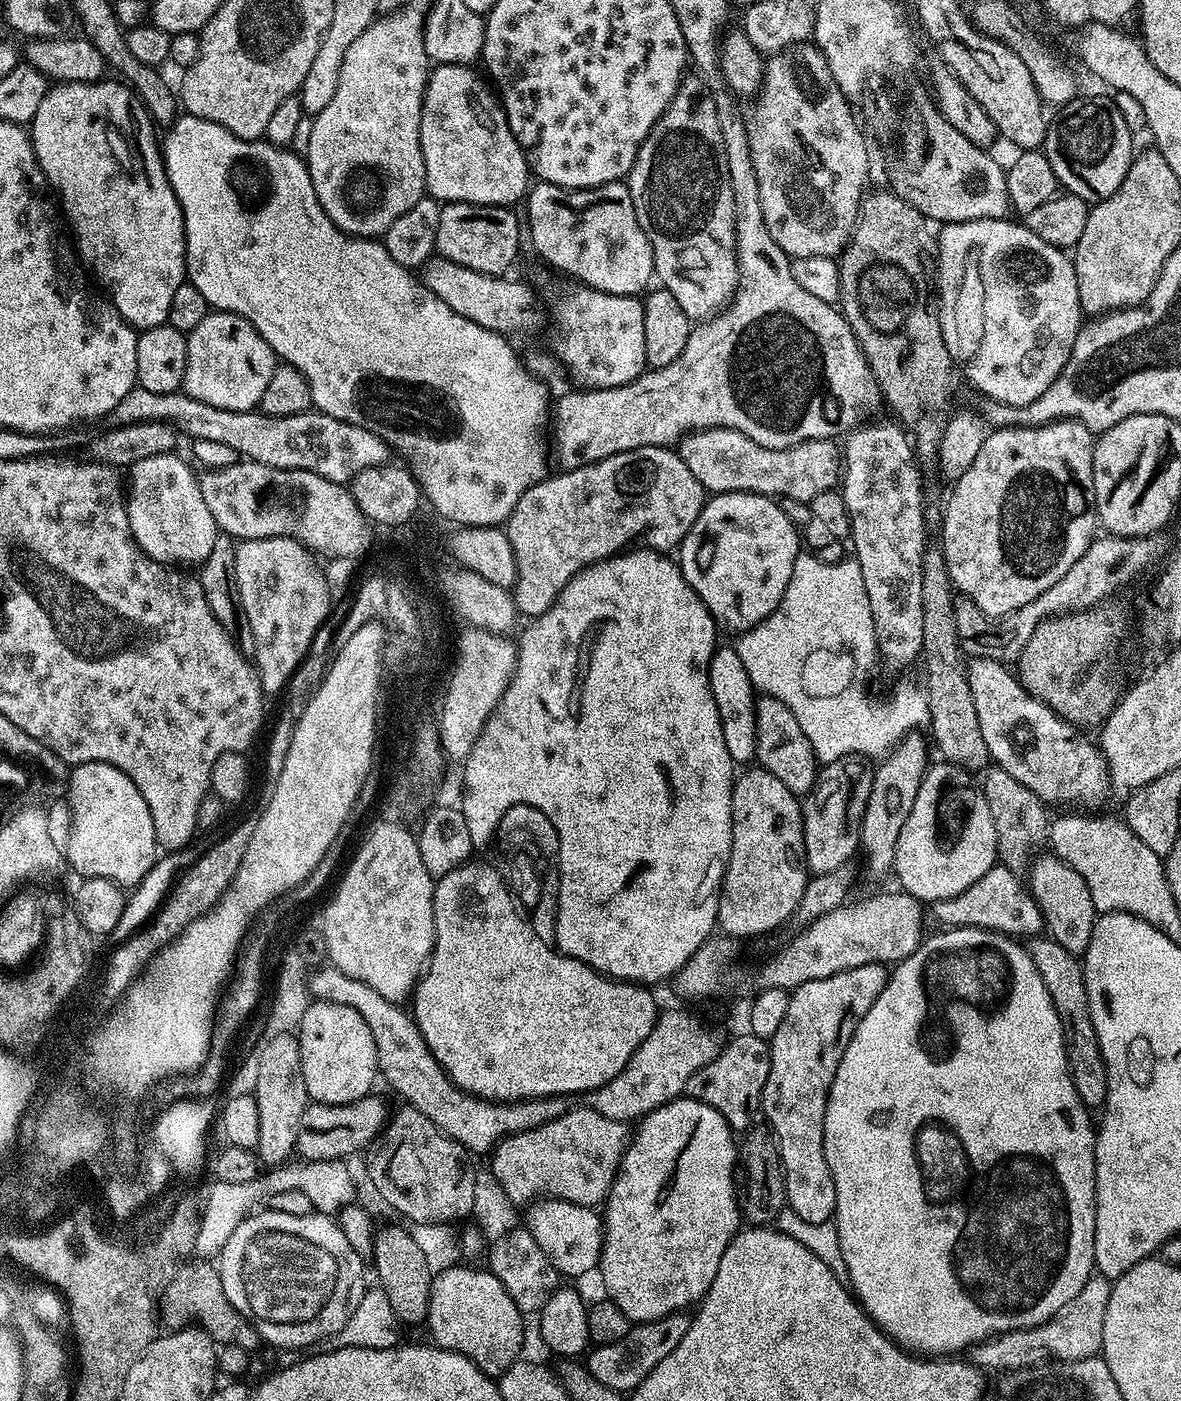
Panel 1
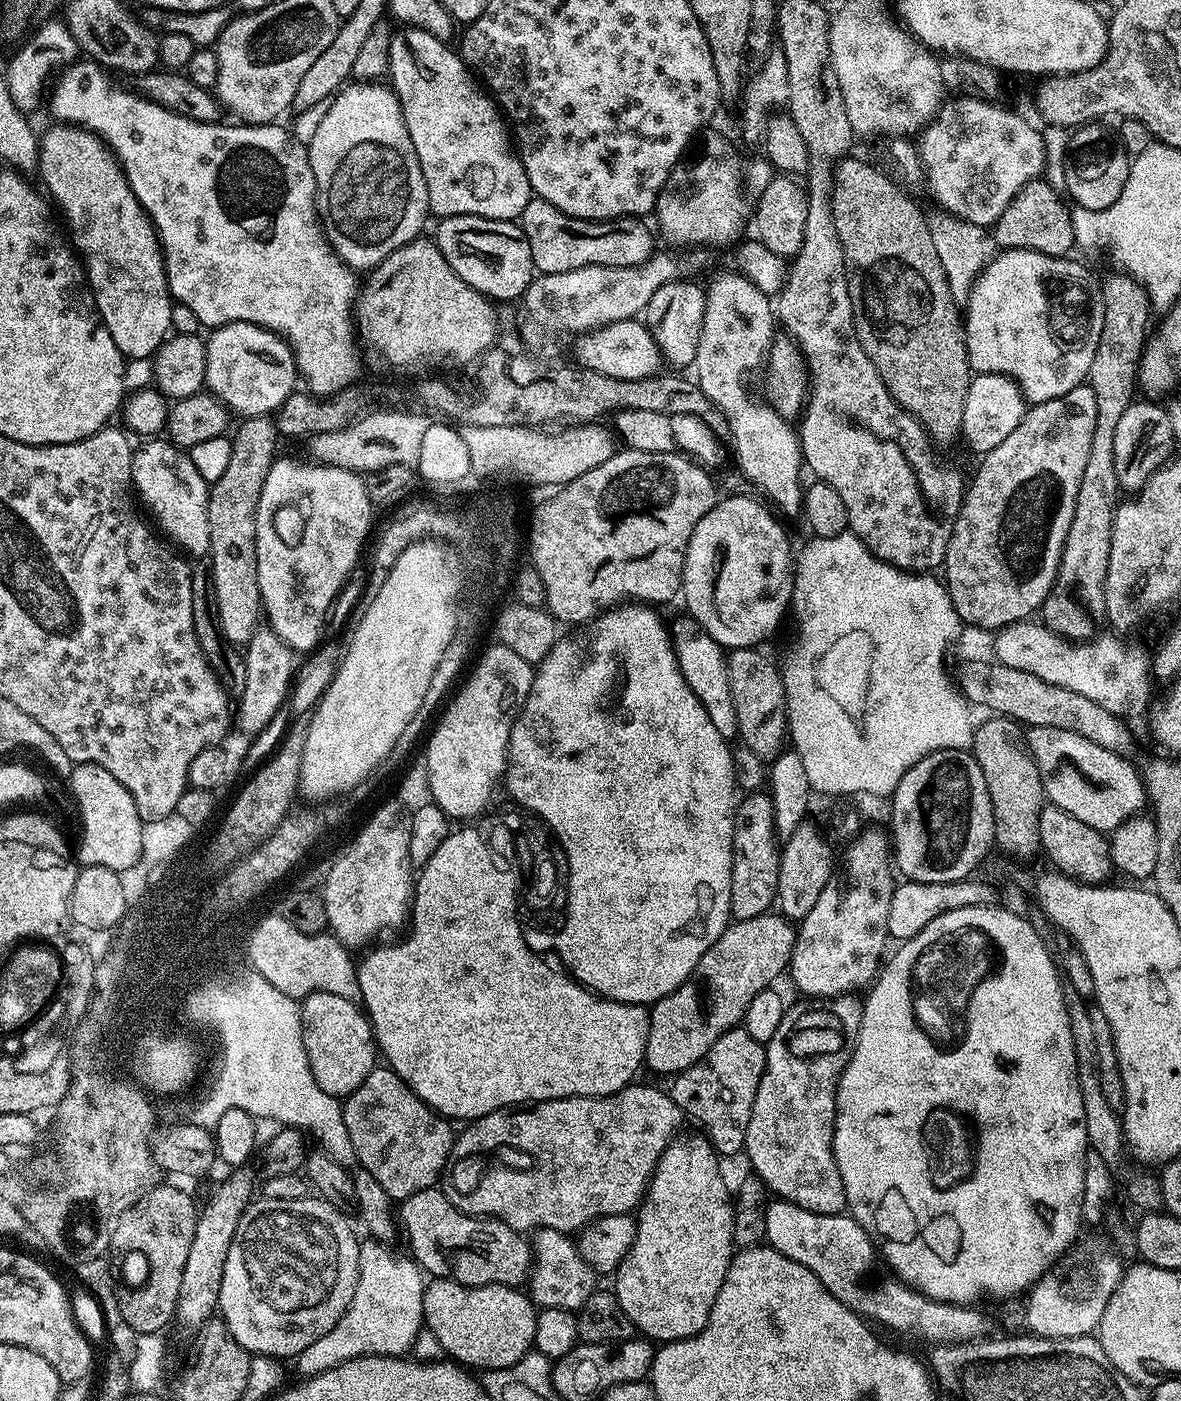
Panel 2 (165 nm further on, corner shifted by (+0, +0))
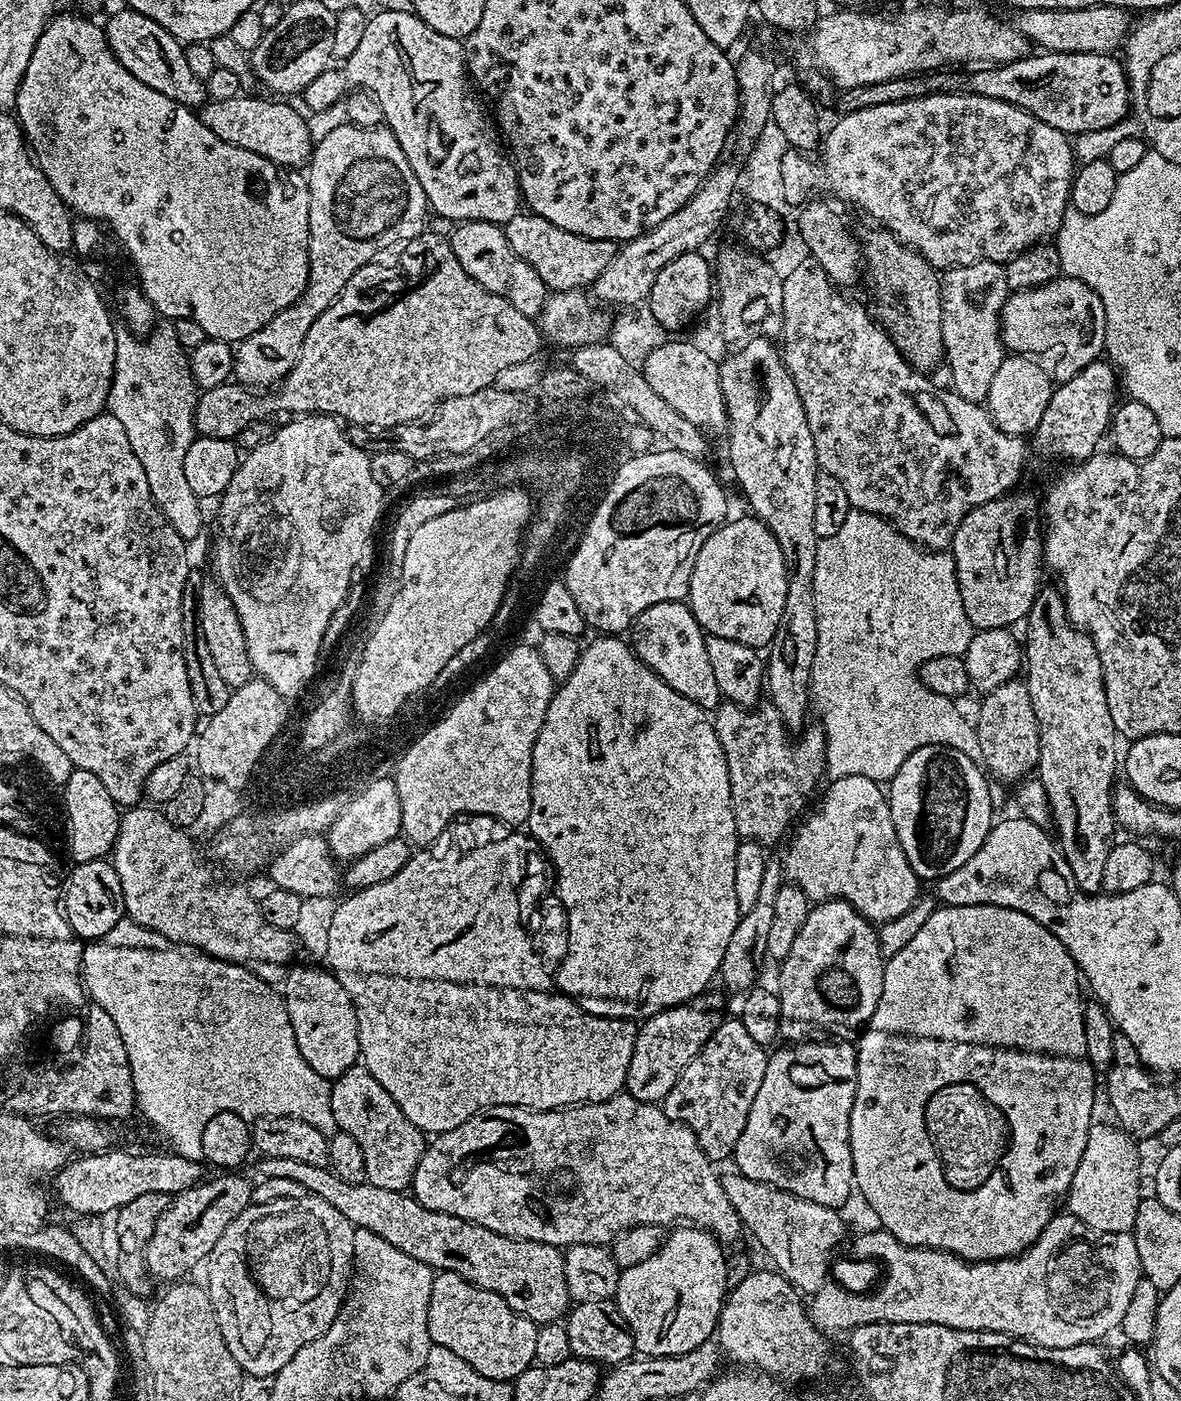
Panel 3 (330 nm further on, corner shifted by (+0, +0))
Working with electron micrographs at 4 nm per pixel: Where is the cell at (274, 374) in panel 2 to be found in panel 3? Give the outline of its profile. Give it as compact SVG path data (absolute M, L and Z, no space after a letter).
M340 122L336 130L330 131L326 138L322 138L314 144L311 157L306 165L306 175L308 178L308 189L310 190L310 230L308 231L308 284L304 288L303 294L295 300L290 306L286 306L278 314L274 314L274 318L270 318L270 322L261 324L256 327L254 334L250 334L246 339L239 341L234 348L234 359L232 362L232 370L235 379L239 383L247 386L252 390L268 390L283 380L285 374L300 361L300 351L302 350L302 342L306 342L306 334L310 331L310 326L314 326L314 322L318 322L318 314L322 314L327 308L340 298L342 290L349 287L352 283L352 275L360 271L362 266L366 266L366 262L370 262L382 250L386 250L395 244L410 242L415 236L420 235L426 228L426 217L429 215L428 199L422 190L422 182L418 182L418 178L414 174L414 170L410 170L410 162L406 162L406 154L402 154L402 146L398 146L398 138L394 138L394 134L387 126L379 128L363 128L357 124L349 124Z

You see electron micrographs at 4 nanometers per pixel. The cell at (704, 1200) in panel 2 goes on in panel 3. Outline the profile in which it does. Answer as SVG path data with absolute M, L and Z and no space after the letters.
M676 1226L665 1235L661 1246L646 1262L623 1269L614 1297L622 1318L626 1318L632 1335L632 1347L641 1357L662 1357L686 1354L713 1339L720 1322L720 1311L729 1293L726 1284L728 1256L725 1245L711 1232L695 1226Z

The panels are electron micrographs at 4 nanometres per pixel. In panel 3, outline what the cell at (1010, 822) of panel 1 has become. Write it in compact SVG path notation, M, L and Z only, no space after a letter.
M1023 679L1008 680L987 693L980 704L980 713L974 716L978 746L982 746L980 760L993 781L1012 786L1031 777L1040 762L1040 731L1030 702L1030 690Z

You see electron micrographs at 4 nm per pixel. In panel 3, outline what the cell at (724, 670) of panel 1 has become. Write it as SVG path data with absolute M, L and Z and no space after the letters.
M678 600L658 602L642 610L630 629L630 643L639 660L652 668L654 674L670 686L670 690L678 690L682 698L690 698L690 702L699 708L715 710L720 707L722 697L718 682L714 678L714 669L710 667L710 658L706 655L706 633L687 603Z

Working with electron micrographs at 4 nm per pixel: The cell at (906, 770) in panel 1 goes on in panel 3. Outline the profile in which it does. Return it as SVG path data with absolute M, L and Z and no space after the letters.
M826 900L817 903L809 911L790 954L779 965L780 988L778 995L782 1014L780 1015L780 1036L788 1042L800 1042L809 1035L811 1028L856 1028L867 1025L868 1019L882 998L882 982L886 958L880 953L876 928L873 921L867 920L854 906L844 900Z

